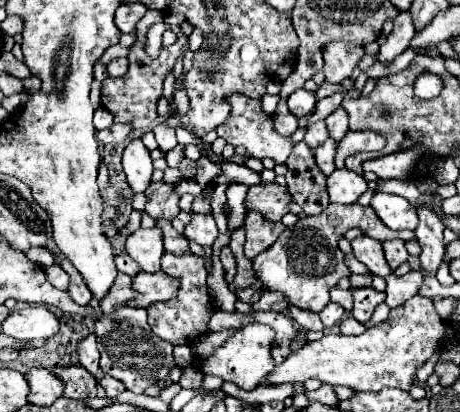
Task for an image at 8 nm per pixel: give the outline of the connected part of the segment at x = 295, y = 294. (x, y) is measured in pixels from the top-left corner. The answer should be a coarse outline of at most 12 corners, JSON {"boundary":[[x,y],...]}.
{"boundary":[[329,204],[285,228],[253,270],[265,290],[321,312],[351,276],[339,240],[415,238],[371,206]]}

